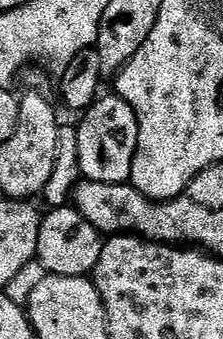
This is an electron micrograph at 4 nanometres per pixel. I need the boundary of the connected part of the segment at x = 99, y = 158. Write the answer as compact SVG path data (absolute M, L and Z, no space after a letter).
M117 93L103 94L94 100L91 107L81 112L78 133L78 169L82 179L104 181L105 183L125 183L132 173L132 161L136 157L138 144L138 118L128 101L124 101Z

